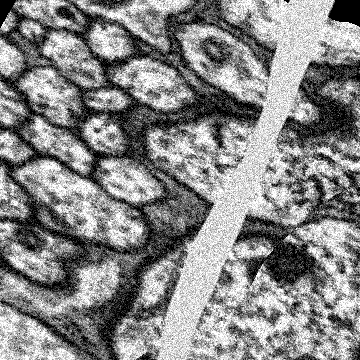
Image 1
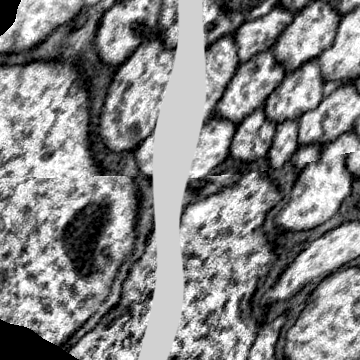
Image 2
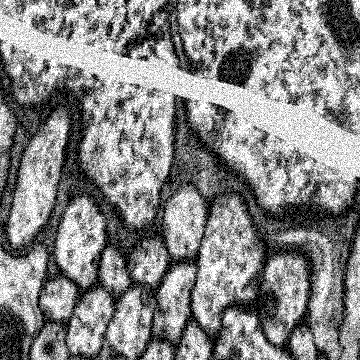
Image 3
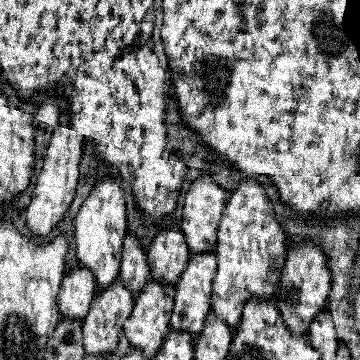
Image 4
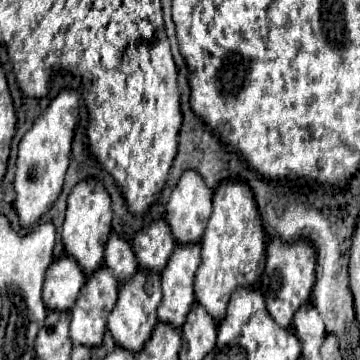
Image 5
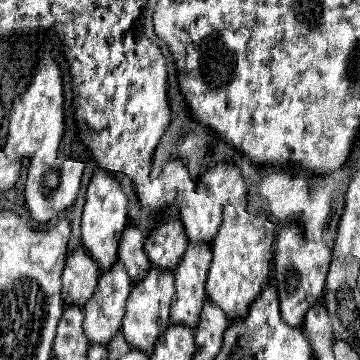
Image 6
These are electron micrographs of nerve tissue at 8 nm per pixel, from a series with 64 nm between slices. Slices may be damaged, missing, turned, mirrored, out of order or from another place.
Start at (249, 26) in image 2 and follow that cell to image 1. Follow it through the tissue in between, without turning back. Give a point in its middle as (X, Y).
(6, 145)

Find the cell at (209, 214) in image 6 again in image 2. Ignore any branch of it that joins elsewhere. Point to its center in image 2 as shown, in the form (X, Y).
(208, 149)

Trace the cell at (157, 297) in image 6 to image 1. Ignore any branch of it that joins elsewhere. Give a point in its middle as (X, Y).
(47, 94)

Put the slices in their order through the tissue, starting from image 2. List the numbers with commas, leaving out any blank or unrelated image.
2, 4, 3, 5, 1, 6

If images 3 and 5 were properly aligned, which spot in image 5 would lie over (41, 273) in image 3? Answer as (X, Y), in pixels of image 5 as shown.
(46, 259)

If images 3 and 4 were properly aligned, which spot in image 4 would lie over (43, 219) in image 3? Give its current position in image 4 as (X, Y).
(65, 202)

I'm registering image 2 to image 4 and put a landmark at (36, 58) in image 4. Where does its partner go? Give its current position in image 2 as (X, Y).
(248, 354)

